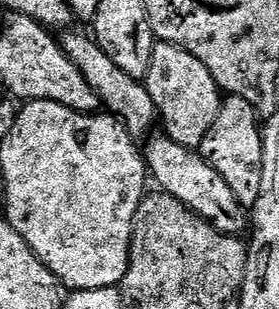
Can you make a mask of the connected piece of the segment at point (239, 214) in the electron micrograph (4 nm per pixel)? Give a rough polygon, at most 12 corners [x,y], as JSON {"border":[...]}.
{"border":[[151,134],[144,158],[165,194],[241,236],[247,208],[197,150]]}

